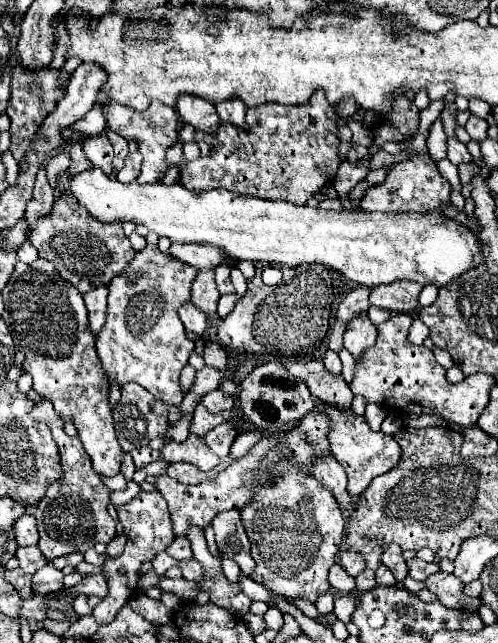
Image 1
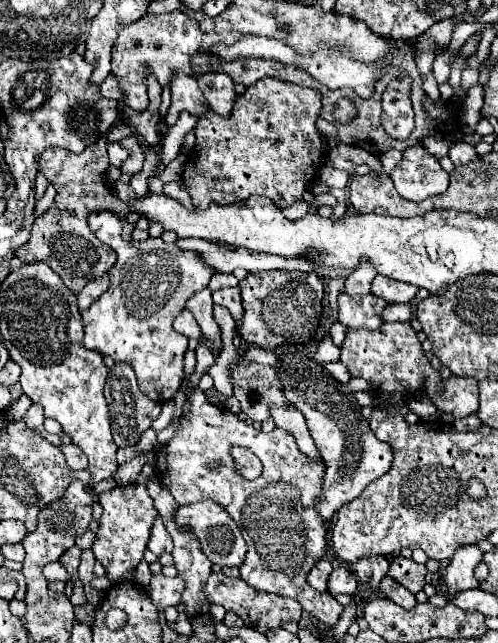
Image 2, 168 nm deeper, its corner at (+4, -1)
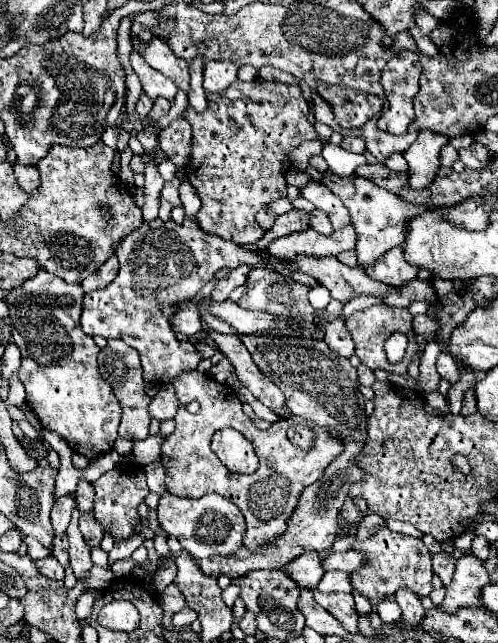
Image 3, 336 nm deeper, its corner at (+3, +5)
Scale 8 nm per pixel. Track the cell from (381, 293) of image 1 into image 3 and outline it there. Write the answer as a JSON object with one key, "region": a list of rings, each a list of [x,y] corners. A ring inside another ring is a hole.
{"region":[[[395,247],[391,251],[387,251],[369,271],[367,275],[375,281],[381,281],[385,285],[391,287],[403,287],[409,281],[413,281],[417,277],[417,267],[405,263],[403,259],[403,251],[401,247]]]}

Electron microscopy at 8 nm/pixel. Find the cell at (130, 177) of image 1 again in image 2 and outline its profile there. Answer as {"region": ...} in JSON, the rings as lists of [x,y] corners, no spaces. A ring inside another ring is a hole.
{"region":[[[116,141],[114,143],[108,143],[108,157],[110,157],[110,165],[116,165],[116,167],[120,167],[126,159],[128,159],[128,151],[126,149],[122,149]]]}

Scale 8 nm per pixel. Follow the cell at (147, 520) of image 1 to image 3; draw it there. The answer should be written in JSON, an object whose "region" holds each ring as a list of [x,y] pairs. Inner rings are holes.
{"region":[[[119,463],[115,469],[107,471],[103,477],[93,481],[93,487],[95,487],[95,519],[99,521],[99,525],[103,525],[105,533],[111,533],[115,543],[133,537],[135,525],[139,523],[139,505],[149,495],[143,469],[131,463]]]}

